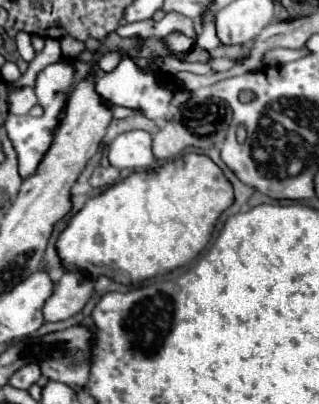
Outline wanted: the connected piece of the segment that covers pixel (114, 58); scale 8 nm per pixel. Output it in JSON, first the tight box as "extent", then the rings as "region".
{"extent":[96,51,124,73],"region":[[[108,51],[108,53],[104,53],[104,55],[100,57],[100,61],[98,61],[96,65],[98,65],[98,69],[100,69],[102,73],[110,73],[110,71],[116,69],[116,65],[122,61],[122,55],[124,55],[124,51]]]}

